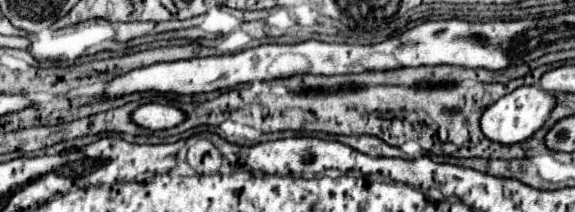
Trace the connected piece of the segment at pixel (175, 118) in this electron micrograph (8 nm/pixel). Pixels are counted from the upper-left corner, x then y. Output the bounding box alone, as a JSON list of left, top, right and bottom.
[131,103,185,131]

